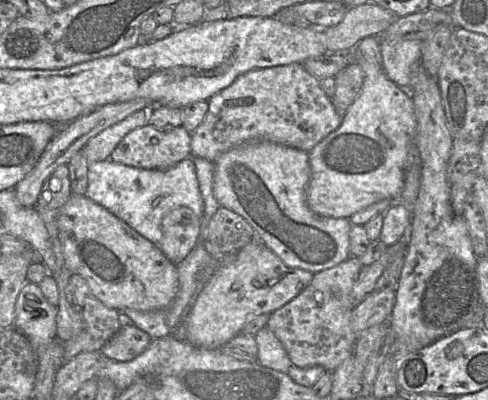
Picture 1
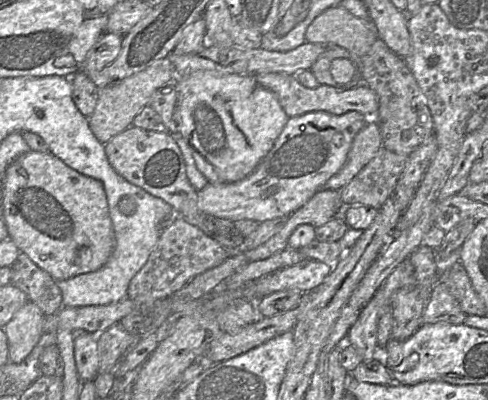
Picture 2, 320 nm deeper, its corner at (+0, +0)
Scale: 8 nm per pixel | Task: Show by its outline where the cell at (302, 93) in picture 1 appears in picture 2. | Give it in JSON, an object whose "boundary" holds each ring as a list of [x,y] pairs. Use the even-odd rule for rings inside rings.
{"boundary":[[[267,72],[258,73],[255,77],[260,85],[270,89],[277,95],[281,106],[289,117],[314,111],[325,111],[335,115],[357,111],[368,118],[373,118],[379,110],[379,98],[376,92],[366,84],[351,89],[339,89],[320,84],[317,88],[310,89],[300,84],[295,75],[291,74]]]}

